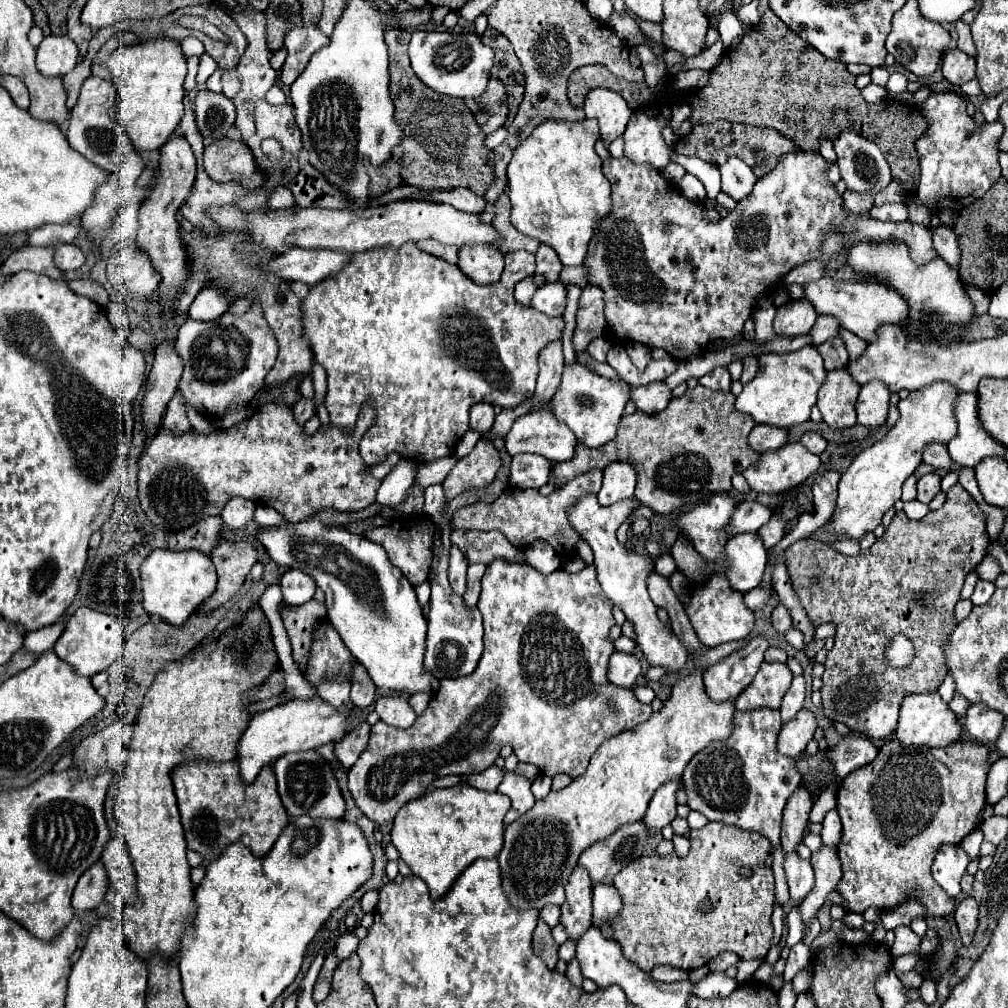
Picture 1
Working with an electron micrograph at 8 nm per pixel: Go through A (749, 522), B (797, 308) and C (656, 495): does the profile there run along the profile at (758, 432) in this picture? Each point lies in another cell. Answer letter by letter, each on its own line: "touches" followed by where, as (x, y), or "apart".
A: apart
B: apart
C: touches (748, 442)

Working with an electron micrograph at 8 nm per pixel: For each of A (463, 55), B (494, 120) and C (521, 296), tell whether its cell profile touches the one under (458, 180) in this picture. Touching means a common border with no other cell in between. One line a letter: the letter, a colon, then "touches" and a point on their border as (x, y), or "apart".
A: touches (420, 78)
B: touches (473, 116)
C: apart

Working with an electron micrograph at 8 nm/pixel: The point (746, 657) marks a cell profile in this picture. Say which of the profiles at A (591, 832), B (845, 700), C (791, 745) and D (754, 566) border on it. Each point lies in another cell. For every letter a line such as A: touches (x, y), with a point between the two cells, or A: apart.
A: touches (716, 700)
B: apart
C: apart
D: apart

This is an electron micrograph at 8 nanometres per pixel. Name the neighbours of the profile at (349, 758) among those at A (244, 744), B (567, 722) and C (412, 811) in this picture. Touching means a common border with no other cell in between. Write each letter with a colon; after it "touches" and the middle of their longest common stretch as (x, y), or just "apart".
A: touches (341, 739)
B: touches (362, 750)
C: apart

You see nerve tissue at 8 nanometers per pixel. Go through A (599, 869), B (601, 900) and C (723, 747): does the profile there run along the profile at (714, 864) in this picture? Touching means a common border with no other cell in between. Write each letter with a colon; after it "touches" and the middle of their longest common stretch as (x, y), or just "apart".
A: touches (624, 867)
B: touches (621, 901)
C: touches (744, 829)

